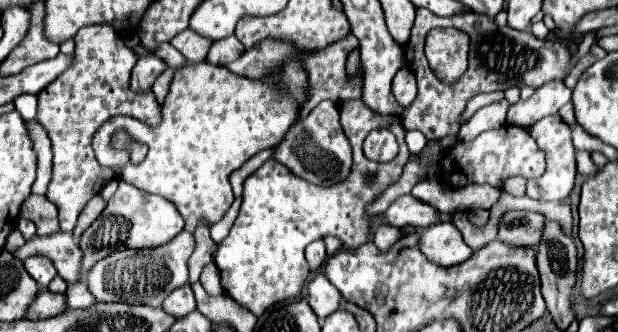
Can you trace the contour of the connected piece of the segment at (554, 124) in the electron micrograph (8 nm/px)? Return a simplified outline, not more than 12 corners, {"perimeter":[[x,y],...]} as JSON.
{"perimeter":[[559,114],[529,128],[547,170],[527,196],[565,200],[575,184],[571,128]]}

